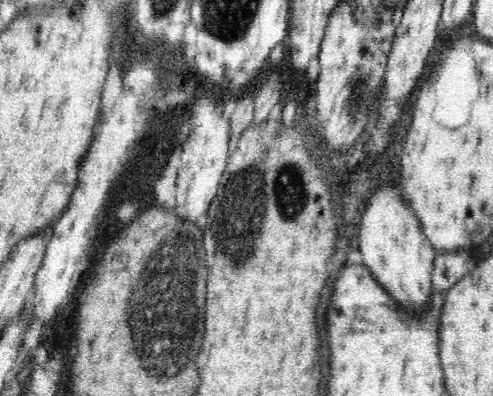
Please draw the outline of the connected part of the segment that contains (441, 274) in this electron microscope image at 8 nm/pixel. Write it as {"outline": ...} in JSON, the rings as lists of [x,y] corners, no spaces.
{"outline":[[[470,250],[435,251],[431,280],[434,289],[442,293],[442,300],[445,301],[446,292],[457,281],[460,281],[471,269],[474,269],[475,254],[470,252]]]}

